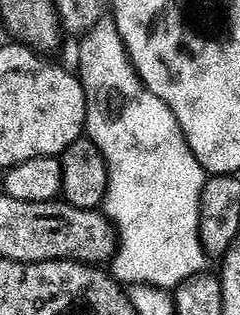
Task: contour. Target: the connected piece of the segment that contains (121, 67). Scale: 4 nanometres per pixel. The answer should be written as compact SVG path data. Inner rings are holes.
M109 17L102 18L81 41L79 78L85 86L85 126L88 138L101 150L109 166L109 191L103 210L119 236L117 254L111 260L112 274L129 285L143 283L175 289L185 279L202 274L208 268L209 256L201 243L201 194L207 172L193 155L169 106L147 90L137 76L116 22Z

